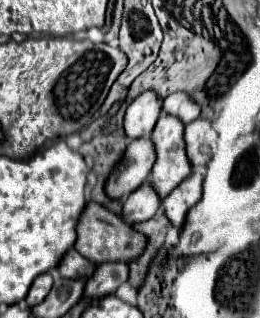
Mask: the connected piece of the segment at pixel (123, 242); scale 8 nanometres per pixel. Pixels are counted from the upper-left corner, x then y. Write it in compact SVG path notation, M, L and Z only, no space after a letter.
M90 201L82 213L82 219L78 223L78 239L76 239L76 251L88 257L92 263L102 265L108 261L126 261L130 263L132 259L140 257L148 245L146 235L136 231L132 225L126 225L118 215L110 213L102 205Z

